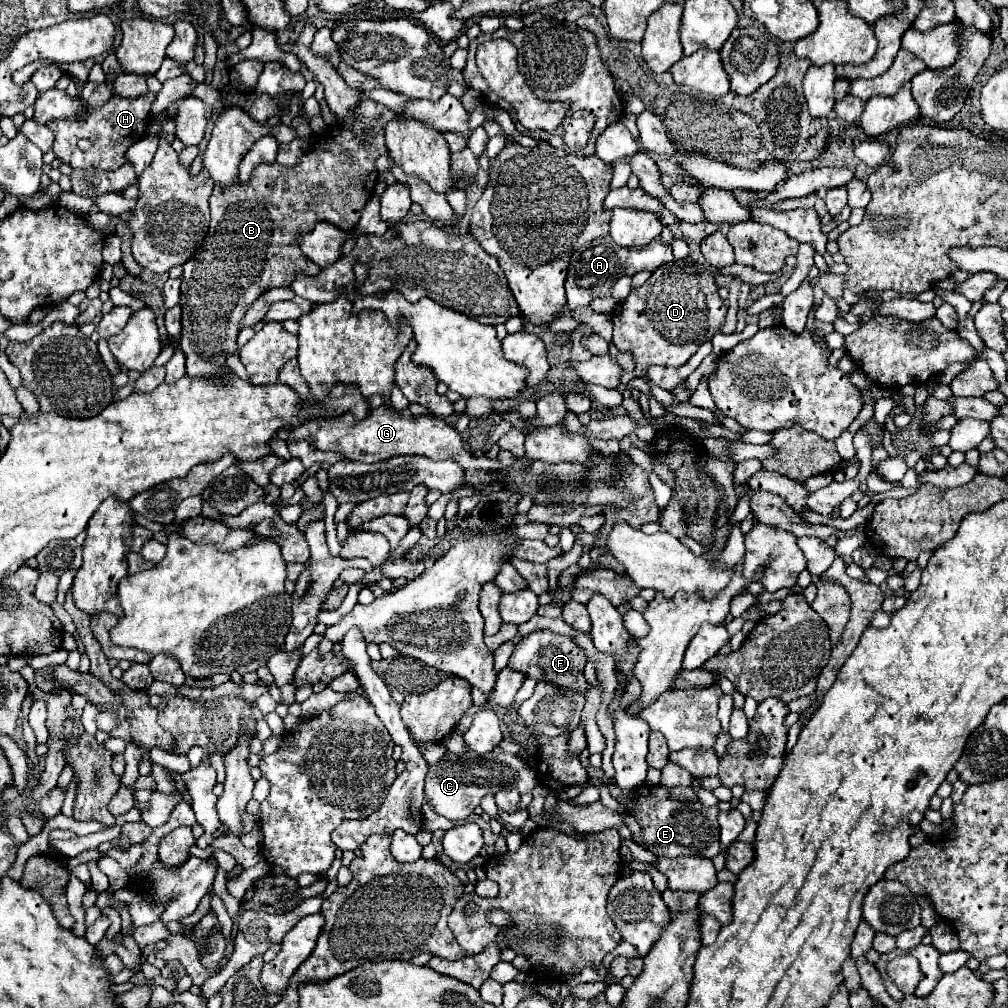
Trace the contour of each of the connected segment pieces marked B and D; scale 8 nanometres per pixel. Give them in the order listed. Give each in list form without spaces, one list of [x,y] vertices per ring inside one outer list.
[[[363,100],[359,108],[355,108],[355,116],[365,124],[365,128],[371,132],[371,140],[365,142],[365,138],[357,138],[351,128],[343,128],[343,124],[327,126],[321,134],[313,134],[313,140],[309,142],[309,150],[301,160],[285,168],[281,164],[259,164],[255,166],[255,172],[251,172],[251,180],[247,184],[239,184],[239,178],[235,178],[235,184],[227,188],[219,188],[219,184],[213,188],[213,194],[209,198],[211,206],[211,226],[209,232],[201,244],[201,248],[195,252],[195,256],[183,266],[183,284],[181,284],[181,308],[183,308],[183,330],[179,348],[187,356],[187,376],[191,378],[217,378],[223,376],[229,368],[225,364],[225,356],[237,352],[237,334],[239,334],[239,322],[249,310],[249,306],[259,298],[265,290],[273,286],[289,286],[295,276],[307,274],[315,276],[321,268],[315,266],[313,260],[309,260],[299,244],[297,234],[307,234],[313,230],[313,226],[321,220],[331,222],[339,226],[341,230],[351,230],[361,216],[363,206],[373,196],[373,188],[377,184],[379,172],[375,168],[375,160],[387,152],[385,148],[385,124],[391,122],[397,114],[383,104],[377,104],[373,100]]]
[[[685,258],[684,260],[673,260],[669,264],[663,264],[661,268],[657,268],[651,278],[639,286],[633,288],[631,294],[619,302],[611,314],[613,320],[613,344],[617,346],[617,350],[629,350],[635,356],[637,362],[637,372],[647,370],[653,364],[659,366],[681,366],[685,364],[695,352],[697,348],[711,340],[715,332],[719,332],[721,324],[725,322],[725,314],[727,308],[721,300],[721,296],[717,294],[717,284],[713,278],[713,272],[691,260]]]

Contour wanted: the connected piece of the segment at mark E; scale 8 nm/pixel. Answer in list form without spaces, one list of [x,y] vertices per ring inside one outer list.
[[[641,786],[631,794],[617,798],[621,804],[627,804],[627,810],[635,816],[641,826],[643,840],[639,846],[651,850],[655,856],[705,856],[713,858],[721,852],[719,844],[719,824],[717,824],[717,806],[703,806],[699,800],[677,800],[671,798],[671,790],[665,786]]]

